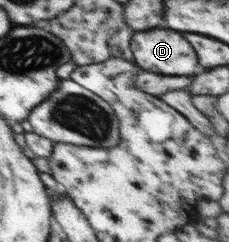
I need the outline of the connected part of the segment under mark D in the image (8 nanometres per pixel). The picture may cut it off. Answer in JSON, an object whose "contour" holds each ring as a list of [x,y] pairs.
{"contour":[[[173,30],[135,32],[131,50],[137,64],[155,74],[191,76],[199,66],[191,44]]]}

